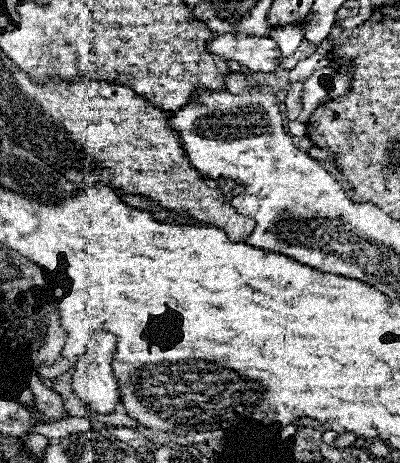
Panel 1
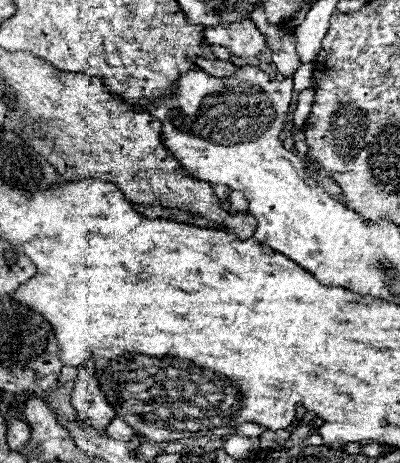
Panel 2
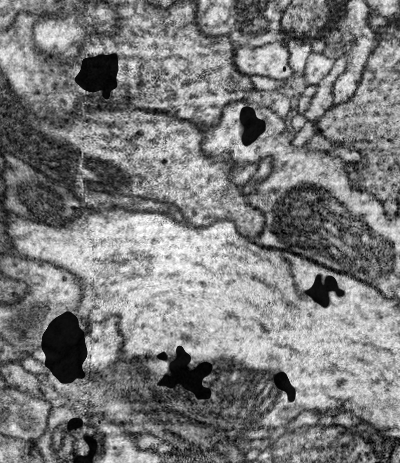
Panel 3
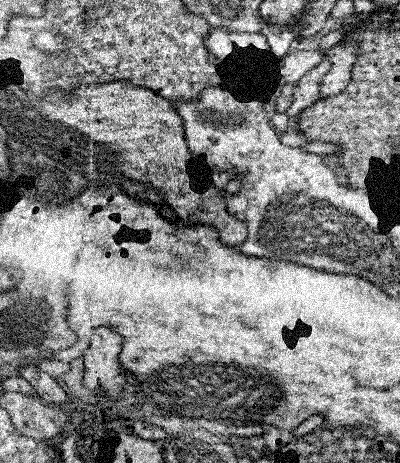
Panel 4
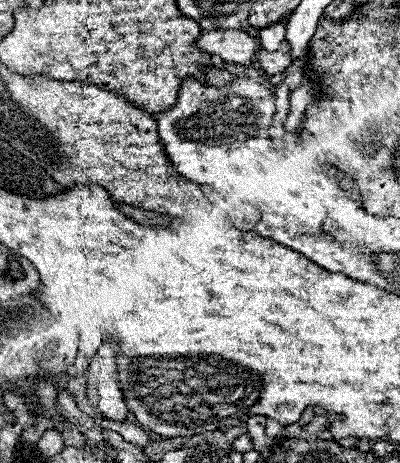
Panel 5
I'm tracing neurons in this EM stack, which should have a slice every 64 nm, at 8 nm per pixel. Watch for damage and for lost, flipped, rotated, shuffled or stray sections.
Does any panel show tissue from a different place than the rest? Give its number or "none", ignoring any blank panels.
none

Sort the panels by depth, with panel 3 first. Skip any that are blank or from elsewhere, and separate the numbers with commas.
3, 4, 1, 5, 2

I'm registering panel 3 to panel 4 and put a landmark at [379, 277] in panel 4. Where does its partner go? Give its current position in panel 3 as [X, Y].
[373, 281]

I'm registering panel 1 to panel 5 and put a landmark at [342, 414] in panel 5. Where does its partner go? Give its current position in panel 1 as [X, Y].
[334, 417]

